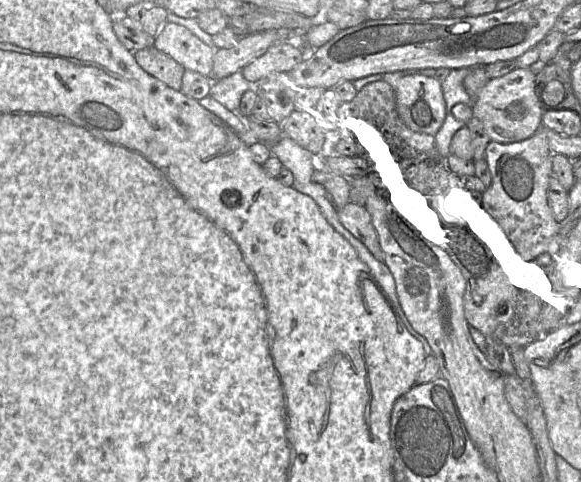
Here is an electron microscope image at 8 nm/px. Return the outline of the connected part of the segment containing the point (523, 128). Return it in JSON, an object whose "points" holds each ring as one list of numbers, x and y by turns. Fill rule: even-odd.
{"points":[[516,68,504,76,488,80,472,105,473,117,479,119,491,141,508,144,532,137,542,127,545,112,535,91,535,73]]}

